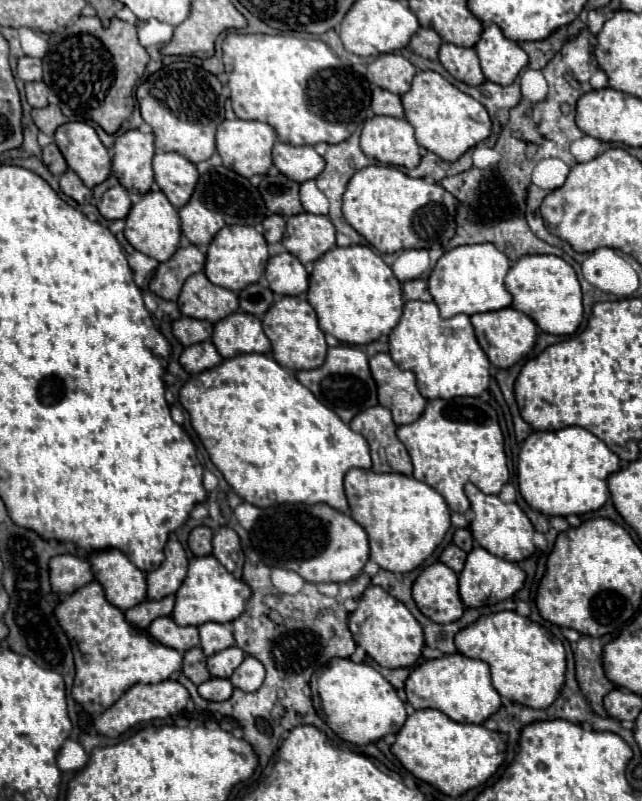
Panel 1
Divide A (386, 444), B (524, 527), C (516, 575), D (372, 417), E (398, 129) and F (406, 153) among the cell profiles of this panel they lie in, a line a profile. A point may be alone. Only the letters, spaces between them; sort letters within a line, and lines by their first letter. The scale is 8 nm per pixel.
A D
B
C
E F

